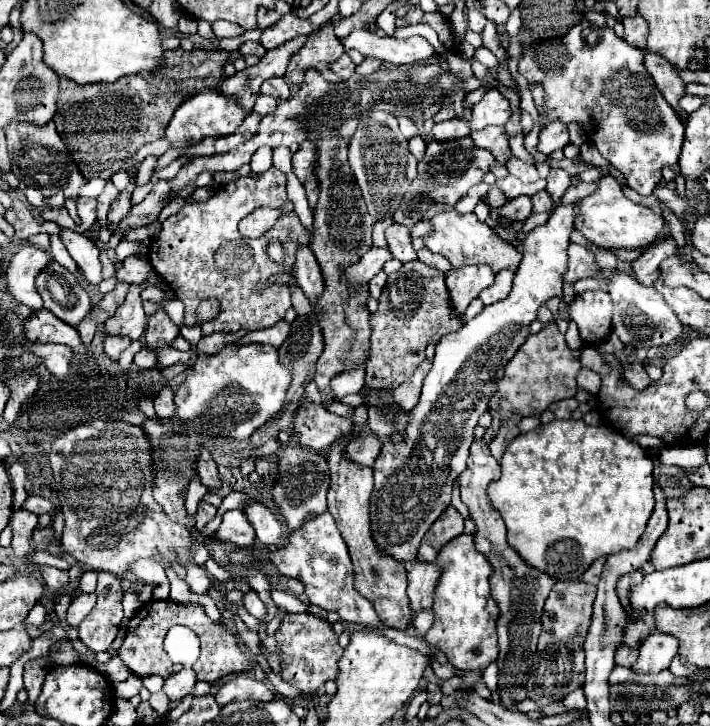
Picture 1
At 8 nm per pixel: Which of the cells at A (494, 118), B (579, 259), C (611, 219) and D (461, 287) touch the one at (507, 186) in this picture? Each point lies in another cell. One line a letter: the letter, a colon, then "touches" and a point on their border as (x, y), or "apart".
A: apart
B: apart
C: apart
D: apart

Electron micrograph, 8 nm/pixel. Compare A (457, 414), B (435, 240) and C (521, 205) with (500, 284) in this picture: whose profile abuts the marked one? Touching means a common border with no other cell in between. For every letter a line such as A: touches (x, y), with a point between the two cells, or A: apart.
A: touches (507, 295)
B: touches (506, 269)
C: apart

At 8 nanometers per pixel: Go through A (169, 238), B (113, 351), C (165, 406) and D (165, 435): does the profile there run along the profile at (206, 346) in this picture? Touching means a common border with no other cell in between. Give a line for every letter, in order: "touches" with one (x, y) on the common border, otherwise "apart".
A: touches (229, 331)
B: apart
C: apart
D: touches (218, 351)

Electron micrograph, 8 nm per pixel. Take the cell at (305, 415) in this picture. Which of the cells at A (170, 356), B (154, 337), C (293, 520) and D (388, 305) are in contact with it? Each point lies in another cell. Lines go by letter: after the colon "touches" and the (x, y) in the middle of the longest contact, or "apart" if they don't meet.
A: apart
B: apart
C: touches (308, 447)
D: apart

